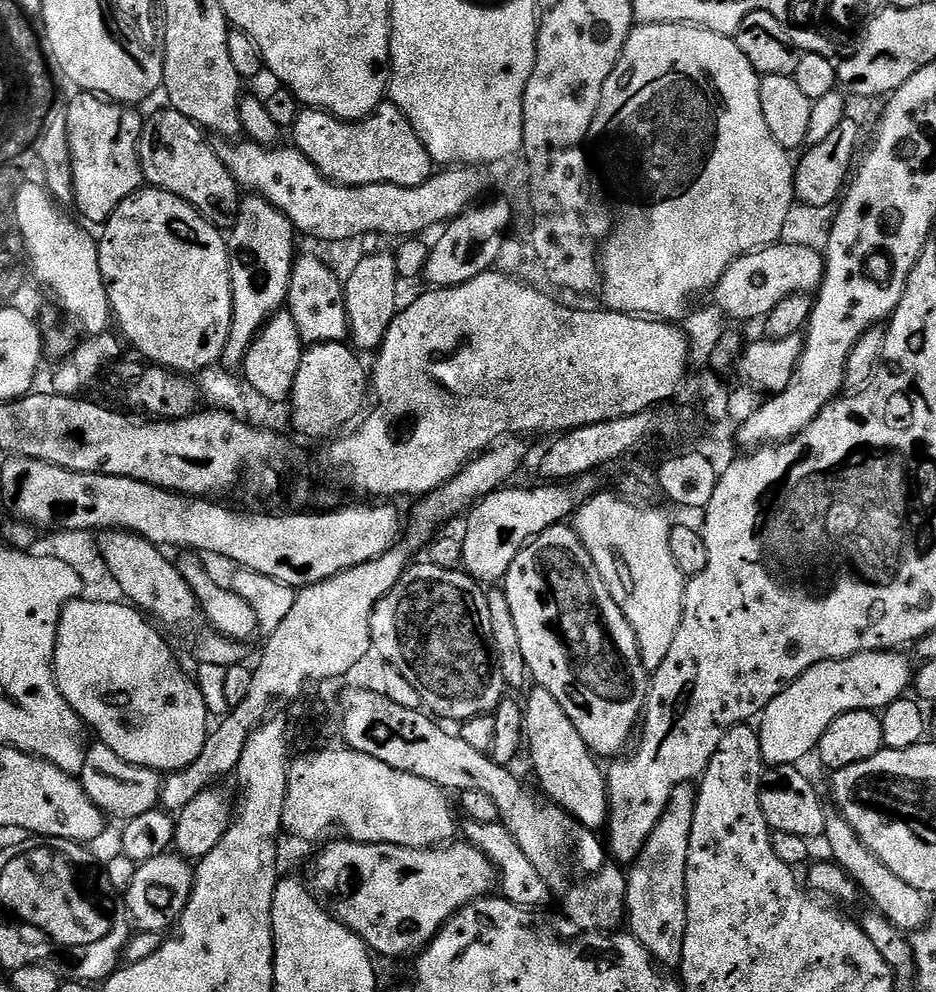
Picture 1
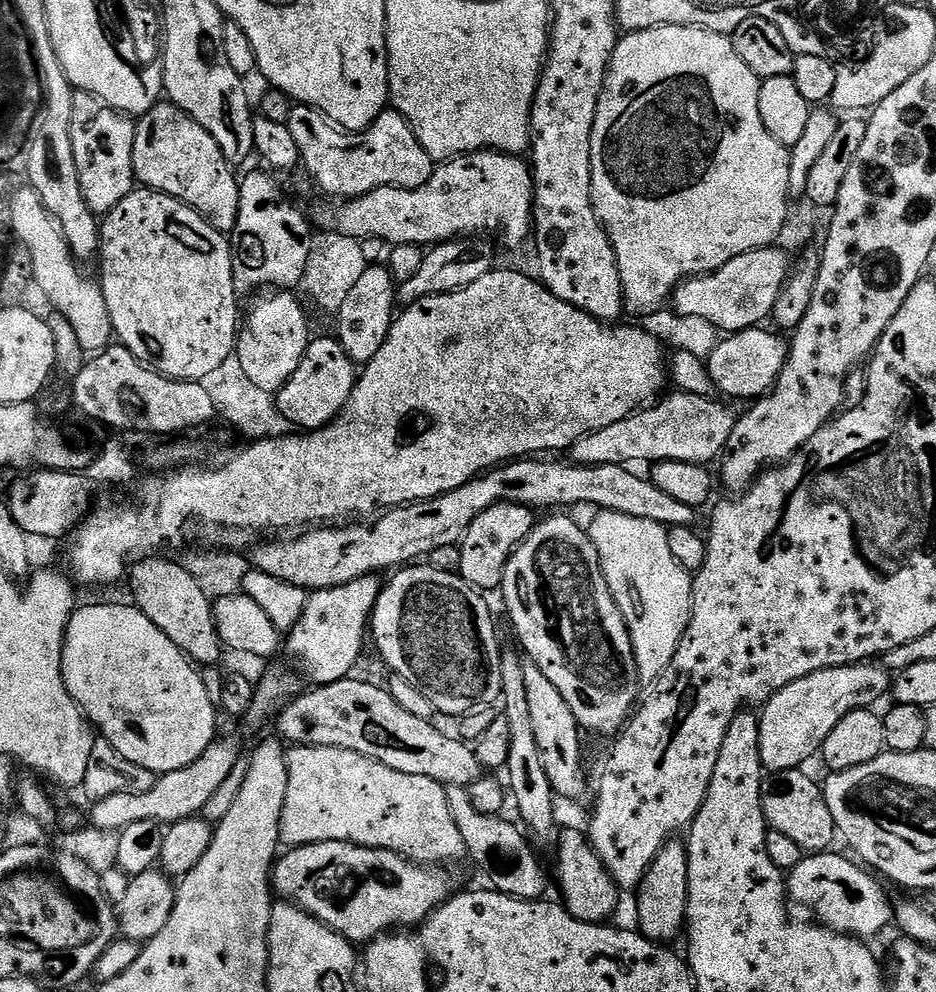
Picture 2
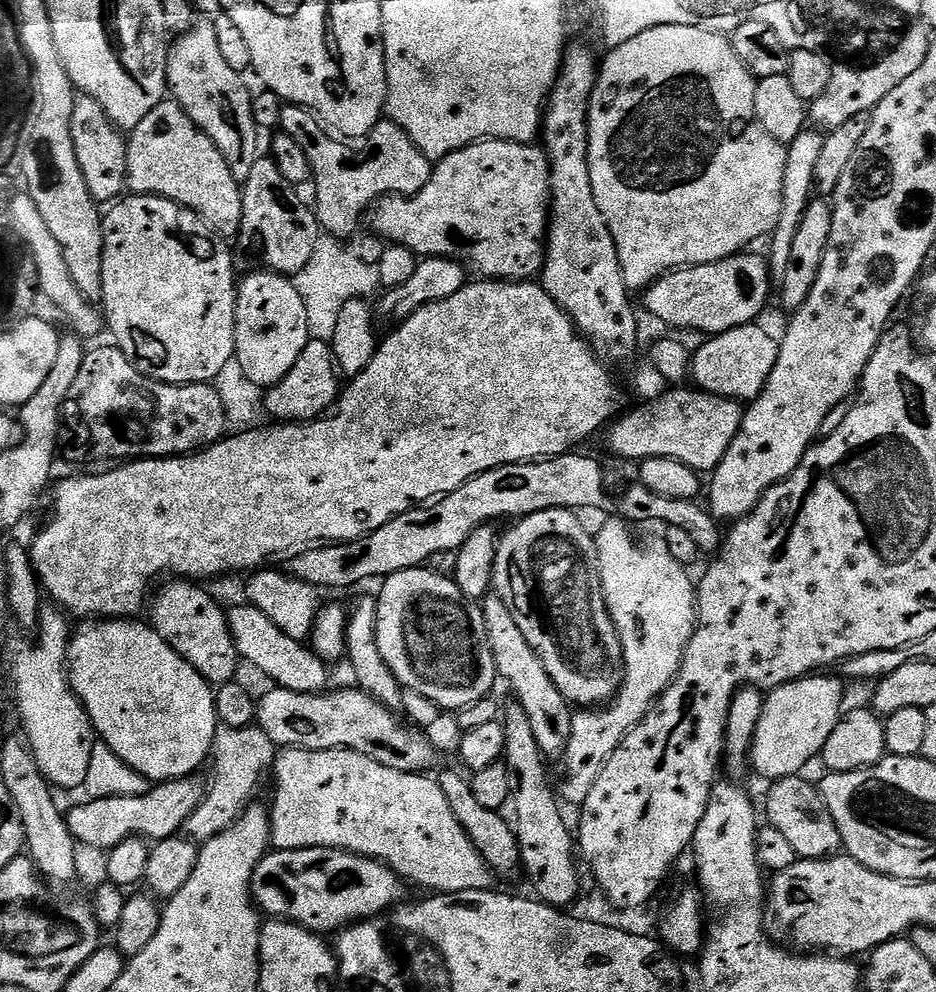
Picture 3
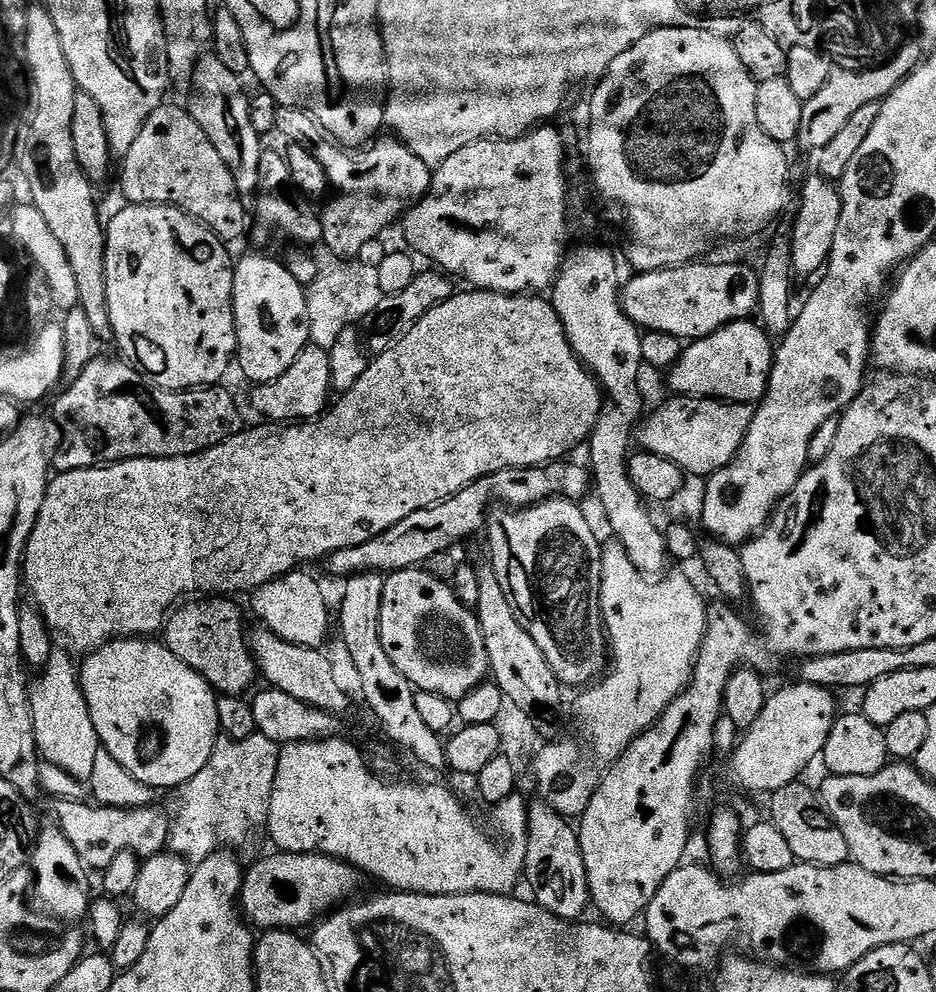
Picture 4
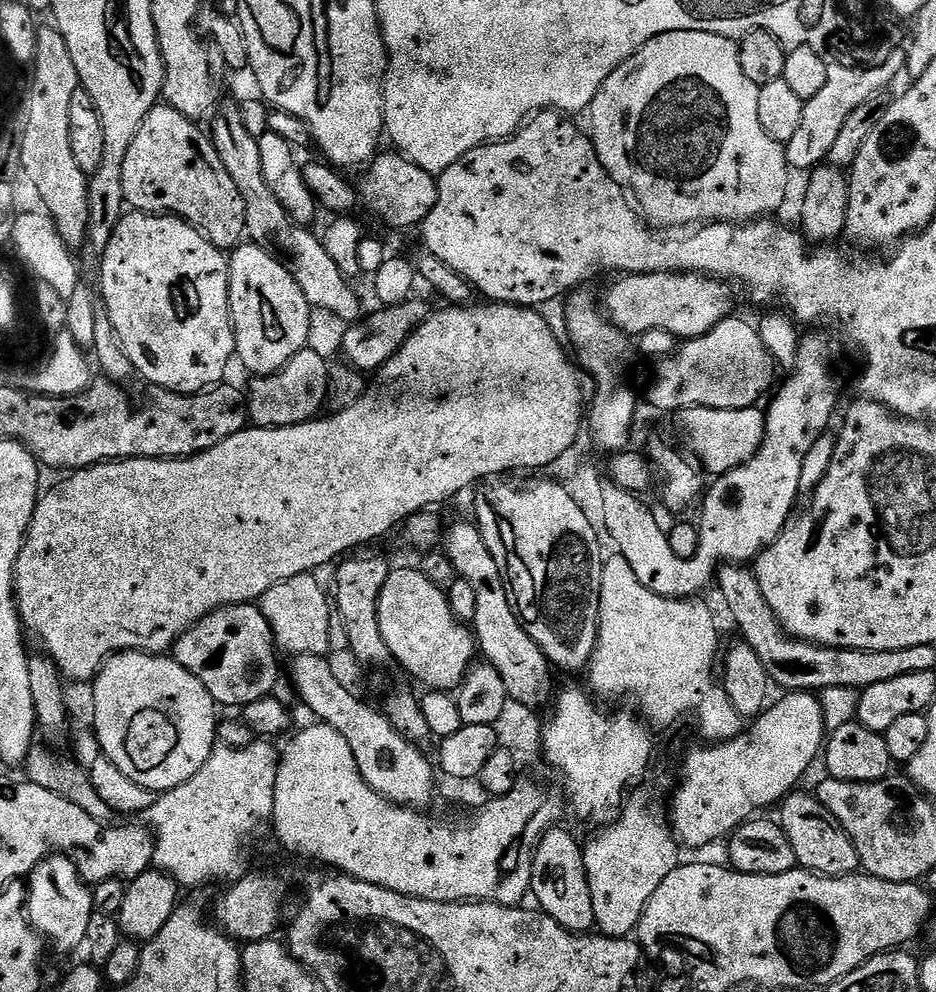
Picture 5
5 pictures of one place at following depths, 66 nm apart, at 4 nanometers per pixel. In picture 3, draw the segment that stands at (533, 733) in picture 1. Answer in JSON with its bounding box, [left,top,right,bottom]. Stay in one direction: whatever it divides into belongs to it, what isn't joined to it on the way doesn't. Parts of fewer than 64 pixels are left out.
[482,594,574,757]

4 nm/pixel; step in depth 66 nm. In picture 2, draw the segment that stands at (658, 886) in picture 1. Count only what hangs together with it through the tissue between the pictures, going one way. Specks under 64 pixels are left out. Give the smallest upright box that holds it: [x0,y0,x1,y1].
[635,838,688,945]

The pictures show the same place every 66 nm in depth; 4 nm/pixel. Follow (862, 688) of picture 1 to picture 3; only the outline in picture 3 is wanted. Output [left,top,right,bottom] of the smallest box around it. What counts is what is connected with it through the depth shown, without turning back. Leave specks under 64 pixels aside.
[750,674,846,782]

